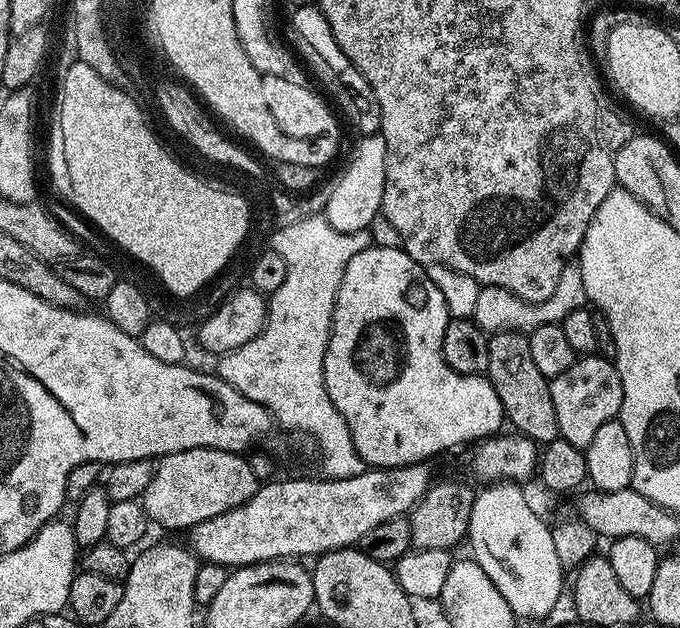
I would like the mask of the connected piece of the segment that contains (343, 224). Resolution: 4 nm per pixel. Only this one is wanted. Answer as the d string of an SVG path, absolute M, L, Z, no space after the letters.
M379 134L361 135L359 139L356 149L352 152L352 161L349 162L348 169L341 174L337 184L331 185L332 193L322 213L324 219L330 222L330 226L334 226L334 230L363 232L371 229L374 217L381 215L386 142Z

